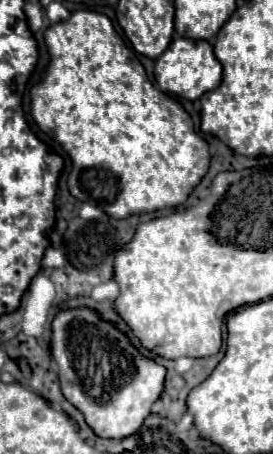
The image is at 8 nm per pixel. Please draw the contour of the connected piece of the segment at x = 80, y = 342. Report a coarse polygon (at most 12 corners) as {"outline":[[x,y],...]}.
{"outline":[[94,308],[60,310],[62,394],[102,438],[132,436],[166,368]]}

